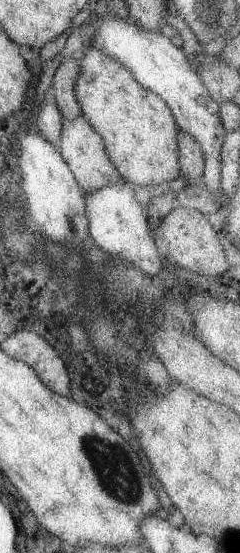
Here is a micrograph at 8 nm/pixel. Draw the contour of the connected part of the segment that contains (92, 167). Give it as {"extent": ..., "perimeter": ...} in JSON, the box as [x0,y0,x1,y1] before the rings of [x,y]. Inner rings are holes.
{"extent":[58,114,122,193],"perimeter":[[[79,114],[75,119],[65,119],[61,123],[60,145],[58,151],[65,165],[71,170],[77,185],[84,193],[91,193],[93,189],[99,189],[101,185],[109,185],[109,181],[121,181],[122,177],[111,165],[104,150],[102,137],[99,137],[91,125],[85,121],[85,117]]]}

